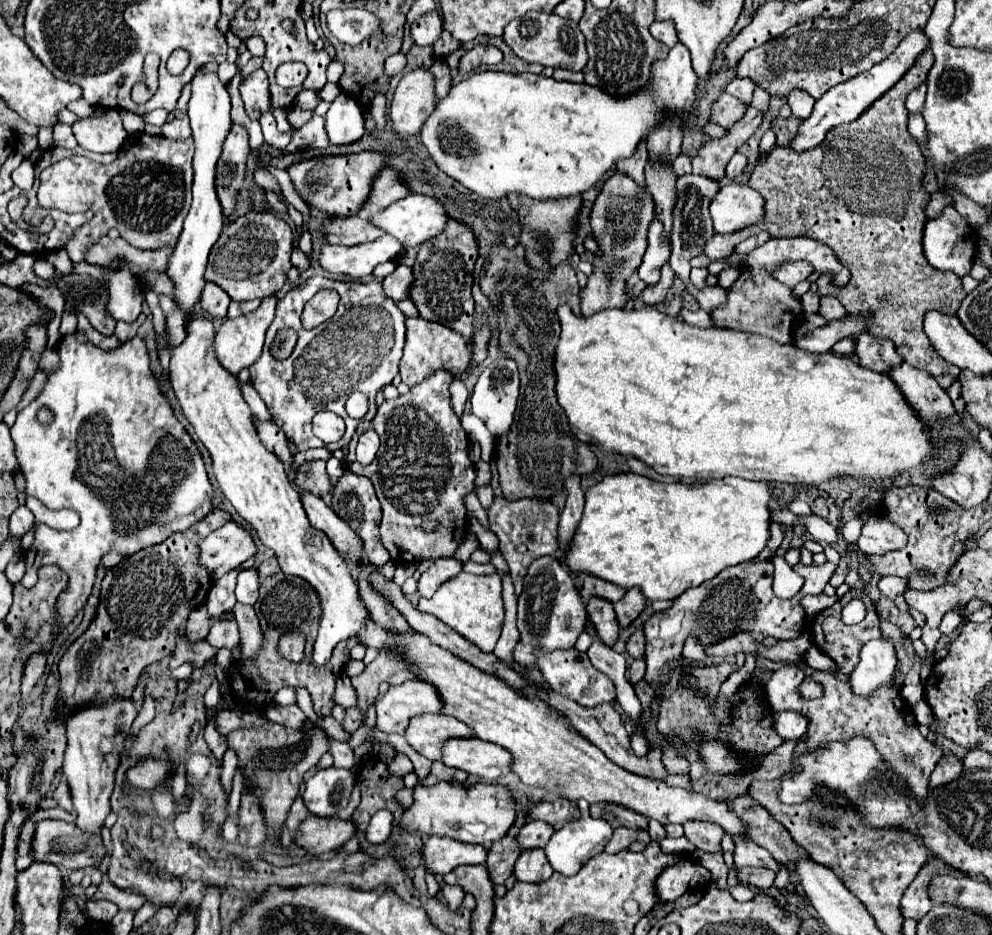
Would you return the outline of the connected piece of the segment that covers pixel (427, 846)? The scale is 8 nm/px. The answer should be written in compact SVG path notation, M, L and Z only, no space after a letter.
M428 837L422 845L422 859L426 871L444 875L460 865L478 865L486 861L486 849L482 845L464 845L450 837Z

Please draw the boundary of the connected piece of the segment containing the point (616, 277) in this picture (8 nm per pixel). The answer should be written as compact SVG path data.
M614 171L612 177L604 181L590 211L592 233L602 251L602 257L596 257L594 271L588 277L586 287L580 289L580 311L584 311L586 317L594 315L596 311L626 305L626 281L642 263L642 255L648 247L648 229L652 219L652 195L638 183L634 183L628 175Z

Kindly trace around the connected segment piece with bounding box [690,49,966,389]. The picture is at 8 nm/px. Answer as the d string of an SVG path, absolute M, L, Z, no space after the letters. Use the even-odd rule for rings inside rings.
M926 49L918 57L916 65L890 91L886 91L880 99L876 99L858 119L830 129L818 147L808 149L804 153L792 153L790 149L774 147L770 157L752 171L750 181L748 181L748 185L754 191L758 191L762 195L762 199L766 201L764 217L760 219L760 223L754 223L750 227L744 227L744 229L728 233L728 235L714 235L704 245L704 251L690 259L690 265L708 267L706 261L726 259L726 257L730 257L732 249L738 243L742 243L750 235L756 235L764 229L770 231L772 237L802 235L802 237L818 239L834 251L838 261L844 267L848 267L850 275L852 275L850 283L844 285L842 289L836 289L836 285L832 285L832 283L820 283L820 279L818 279L818 293L820 295L832 293L832 295L840 297L840 303L852 315L868 313L870 319L866 323L866 331L872 337L890 339L896 345L898 355L902 355L906 363L910 363L912 367L918 367L918 369L928 369L936 377L940 387L948 389L948 385L960 375L960 369L956 369L954 365L948 365L936 353L936 349L932 349L932 343L922 329L922 321L928 311L956 315L960 303L966 297L966 291L962 289L960 277L956 277L954 273L944 273L944 271L932 269L932 265L924 257L922 231L928 221L926 205L930 201L930 193L922 187L924 159L922 159L916 139L906 129L908 109L904 107L904 97L916 85L926 81L926 75L928 75L932 63L934 63L934 55L932 55L932 51Z

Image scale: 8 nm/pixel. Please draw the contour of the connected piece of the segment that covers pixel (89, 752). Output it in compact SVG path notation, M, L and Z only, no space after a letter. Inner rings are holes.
M112 701L108 705L90 705L88 709L80 709L72 715L68 715L66 719L66 735L68 735L68 747L66 747L66 753L64 753L64 775L66 775L66 781L70 785L70 791L72 791L72 801L74 801L74 807L78 811L78 829L84 829L86 833L100 833L100 827L106 819L106 815L110 813L110 795L112 795L112 789L114 789L114 773L118 769L118 763L120 763L120 755L124 751L124 741L128 739L130 735L130 725L132 721L136 719L136 709L134 709L134 703L132 701ZM102 739L114 739L114 749L110 753L102 753L100 751L100 743Z

